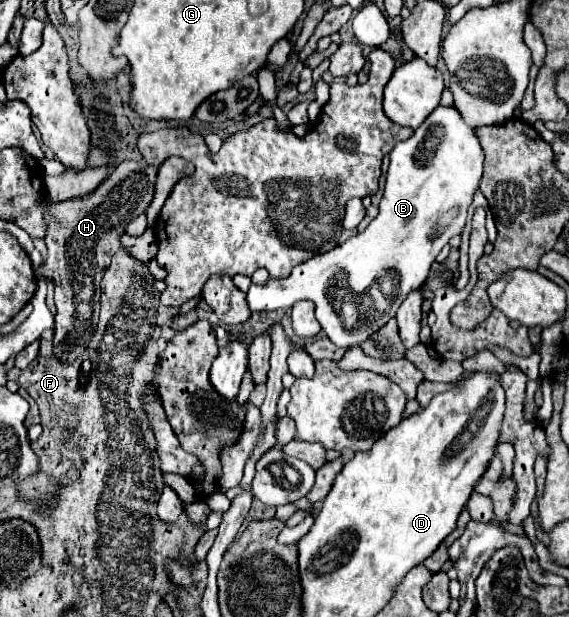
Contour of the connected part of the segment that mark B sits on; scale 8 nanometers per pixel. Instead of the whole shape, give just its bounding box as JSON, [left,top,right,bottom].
[248,106,484,348]

